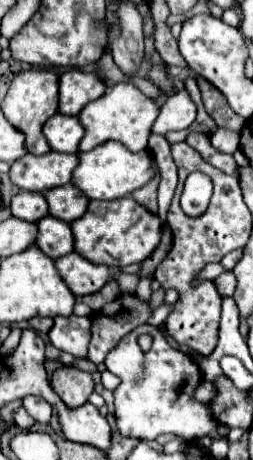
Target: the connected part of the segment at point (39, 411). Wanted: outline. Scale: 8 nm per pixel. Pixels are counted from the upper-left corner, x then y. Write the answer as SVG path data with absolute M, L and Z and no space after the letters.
M36 395L24 397L24 409L26 409L38 423L48 423L48 421L50 421L52 407L50 407L50 403L46 403L42 397L36 397Z

